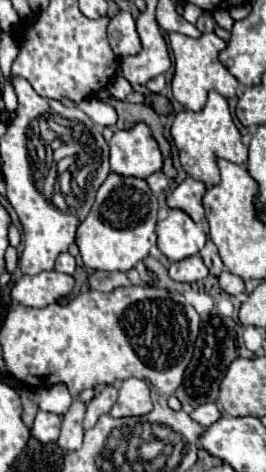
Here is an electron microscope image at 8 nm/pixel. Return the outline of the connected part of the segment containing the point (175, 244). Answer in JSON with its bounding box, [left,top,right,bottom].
[156,210,206,262]

